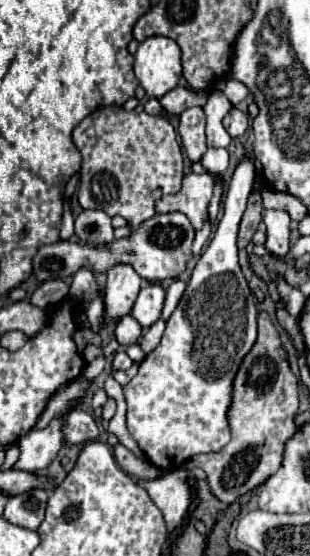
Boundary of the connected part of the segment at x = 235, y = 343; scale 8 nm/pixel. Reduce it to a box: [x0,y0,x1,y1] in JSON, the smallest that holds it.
[123,158,257,470]

